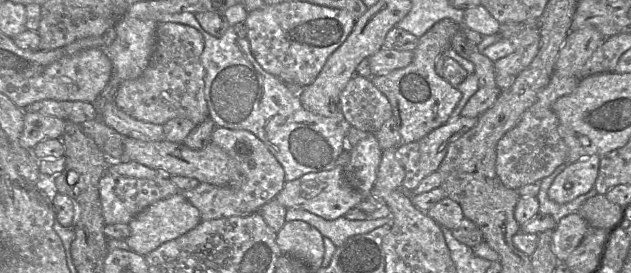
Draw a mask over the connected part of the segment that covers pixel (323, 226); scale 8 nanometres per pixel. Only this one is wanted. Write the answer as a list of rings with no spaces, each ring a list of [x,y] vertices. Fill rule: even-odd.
[[[287,209],[286,222],[293,220],[305,221],[315,227],[323,237],[329,238],[336,247],[341,246],[349,238],[365,234],[392,222],[392,216],[369,220],[349,220],[339,217],[335,220],[325,220],[307,210]]]

